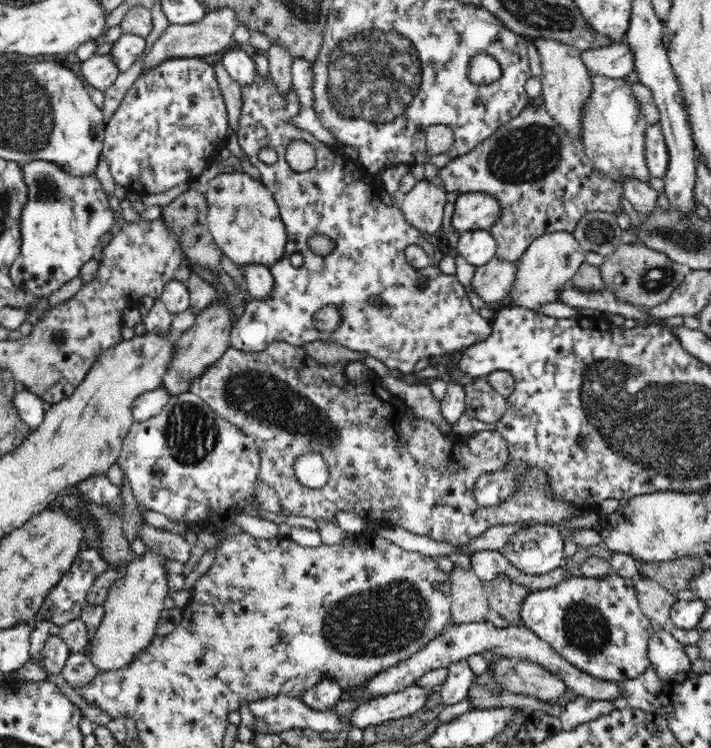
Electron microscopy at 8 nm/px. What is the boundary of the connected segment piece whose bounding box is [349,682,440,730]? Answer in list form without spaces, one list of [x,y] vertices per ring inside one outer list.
[[[414,682],[412,686],[398,690],[394,694],[367,699],[351,712],[349,721],[352,727],[364,730],[388,720],[409,717],[417,713],[427,701],[427,696],[437,689],[440,689],[440,686],[422,689]]]

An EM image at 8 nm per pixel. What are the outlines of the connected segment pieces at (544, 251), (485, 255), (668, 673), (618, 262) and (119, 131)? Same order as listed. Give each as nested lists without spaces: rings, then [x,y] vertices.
[[[566,231],[544,234],[533,240],[526,252],[516,261],[518,270],[508,294],[513,300],[512,305],[538,311],[542,304],[558,302],[561,288],[577,273],[586,254],[573,233]]]
[[[470,230],[458,238],[458,254],[474,267],[482,266],[496,257],[495,238],[487,230]]]
[[[657,627],[648,640],[648,656],[652,668],[668,686],[681,683],[691,673],[684,646],[664,628]]]
[[[634,243],[617,246],[612,254],[604,257],[604,262],[598,268],[606,289],[624,302],[645,308],[654,308],[666,302],[692,271],[689,266],[670,260],[663,252]]]
[[[176,57],[164,59],[156,66],[153,66],[152,69],[145,70],[134,81],[130,90],[124,95],[118,110],[115,110],[115,113],[109,118],[105,125],[106,130],[102,153],[109,164],[109,169],[111,170],[115,182],[126,187],[128,191],[136,190],[136,192],[146,192],[147,194],[160,194],[160,192],[166,192],[166,190],[174,188],[177,184],[182,184],[182,182],[188,183],[194,181],[213,163],[213,160],[217,158],[220,151],[226,148],[226,142],[228,142],[227,130],[229,127],[229,118],[213,65],[206,63],[202,57]]]

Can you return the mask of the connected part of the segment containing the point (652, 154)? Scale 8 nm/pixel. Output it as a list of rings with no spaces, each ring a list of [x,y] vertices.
[[[659,122],[649,124],[648,128],[646,128],[645,148],[645,157],[650,176],[664,178],[668,168],[669,154]]]

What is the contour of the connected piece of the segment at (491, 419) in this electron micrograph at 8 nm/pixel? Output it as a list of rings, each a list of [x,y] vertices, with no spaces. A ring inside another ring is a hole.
[[[477,378],[467,385],[465,413],[471,419],[496,424],[507,410],[507,397],[495,391],[486,378]]]

